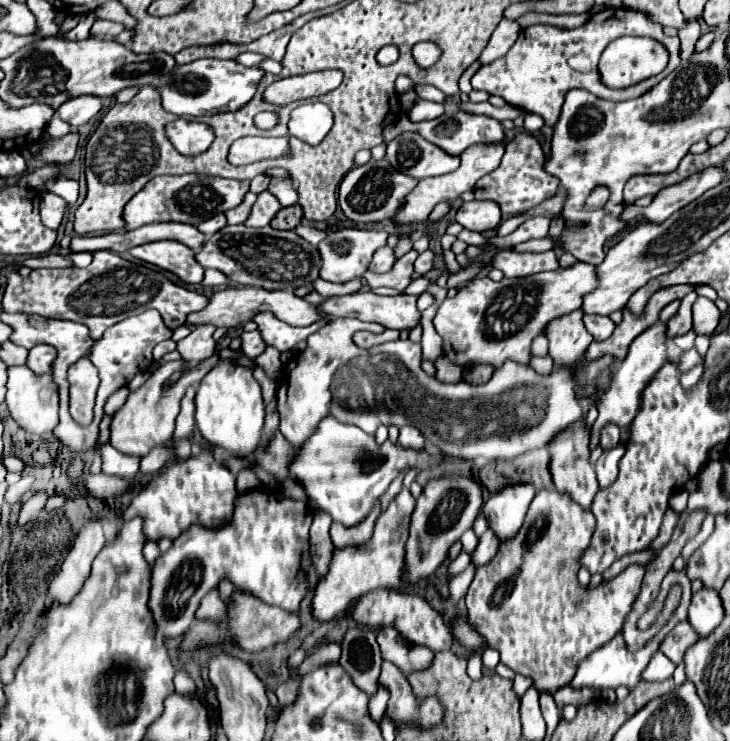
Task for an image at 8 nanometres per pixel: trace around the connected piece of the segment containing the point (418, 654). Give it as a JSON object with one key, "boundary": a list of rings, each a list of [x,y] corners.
{"boundary":[[[385,628],[376,638],[383,660],[393,662],[405,676],[423,672],[433,664],[433,652],[429,648],[407,644],[393,628]]]}

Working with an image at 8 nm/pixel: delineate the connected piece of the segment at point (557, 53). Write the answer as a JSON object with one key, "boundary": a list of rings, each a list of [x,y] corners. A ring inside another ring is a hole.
{"boundary":[[[605,8],[597,14],[593,14],[593,18],[589,18],[583,26],[579,26],[575,30],[565,30],[565,28],[555,28],[555,26],[545,26],[545,24],[535,24],[535,26],[521,30],[519,38],[511,46],[511,50],[503,58],[481,66],[475,72],[475,76],[471,78],[471,84],[475,90],[485,90],[493,96],[501,96],[507,104],[511,104],[515,108],[539,114],[547,126],[553,126],[559,118],[565,92],[569,92],[571,88],[585,88],[585,90],[593,92],[597,98],[621,102],[621,100],[641,96],[651,86],[661,82],[667,74],[671,74],[677,66],[679,66],[679,38],[677,36],[667,36],[663,32],[663,28],[657,22],[653,22],[649,18],[649,14],[645,14],[645,12],[629,10],[629,8],[625,8],[625,10],[623,8]],[[619,36],[649,36],[649,38],[661,42],[671,54],[665,72],[659,76],[651,76],[645,82],[639,82],[629,88],[621,88],[621,90],[607,88],[601,82],[601,76],[597,72],[599,54],[605,50],[605,46],[611,40],[615,40]]]}

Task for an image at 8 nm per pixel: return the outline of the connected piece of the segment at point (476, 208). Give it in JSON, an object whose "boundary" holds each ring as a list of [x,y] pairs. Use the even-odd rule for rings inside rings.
{"boundary":[[[465,202],[459,210],[455,220],[467,228],[467,230],[475,230],[475,232],[487,232],[487,230],[495,230],[501,224],[501,210],[495,202]]]}

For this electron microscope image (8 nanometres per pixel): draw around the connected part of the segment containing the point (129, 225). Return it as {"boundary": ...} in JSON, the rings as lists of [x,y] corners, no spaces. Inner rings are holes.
{"boundary":[[[205,174],[157,176],[149,180],[145,188],[125,204],[123,210],[125,230],[135,230],[143,224],[153,224],[153,222],[183,222],[197,226],[207,218],[225,212],[227,208],[239,206],[247,192],[249,192],[247,180],[233,180],[233,178],[219,178]]]}

